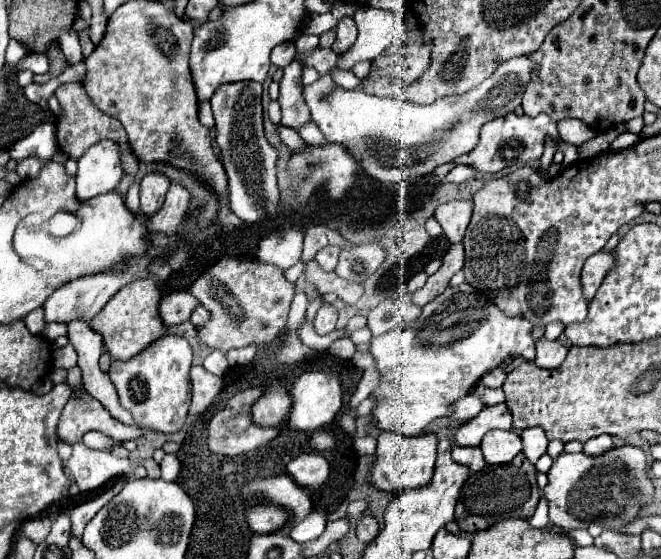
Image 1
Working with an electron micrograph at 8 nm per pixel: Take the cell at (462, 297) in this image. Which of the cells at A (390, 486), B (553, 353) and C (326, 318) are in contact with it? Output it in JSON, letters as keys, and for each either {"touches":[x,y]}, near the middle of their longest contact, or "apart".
{"A":{"touches":[404,434]},"B":{"touches":[534,352]},"C":"apart"}

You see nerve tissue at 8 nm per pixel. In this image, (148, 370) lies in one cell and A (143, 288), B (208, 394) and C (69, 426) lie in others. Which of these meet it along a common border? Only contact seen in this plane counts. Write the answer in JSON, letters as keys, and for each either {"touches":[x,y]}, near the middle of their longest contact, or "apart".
{"A":{"touches":[139,351]},"B":{"touches":[190,389]},"C":{"touches":[141,426]}}

